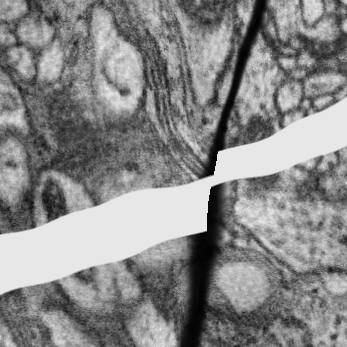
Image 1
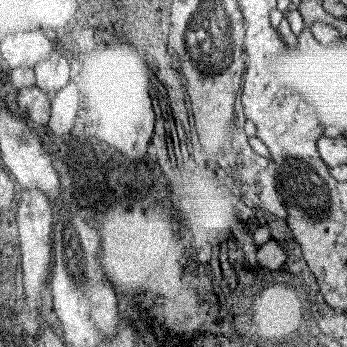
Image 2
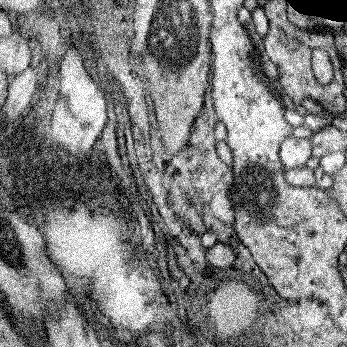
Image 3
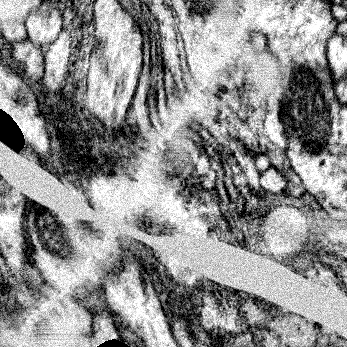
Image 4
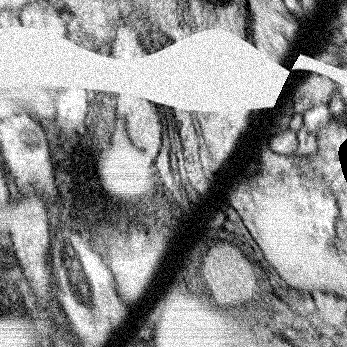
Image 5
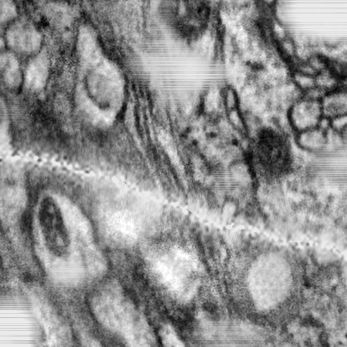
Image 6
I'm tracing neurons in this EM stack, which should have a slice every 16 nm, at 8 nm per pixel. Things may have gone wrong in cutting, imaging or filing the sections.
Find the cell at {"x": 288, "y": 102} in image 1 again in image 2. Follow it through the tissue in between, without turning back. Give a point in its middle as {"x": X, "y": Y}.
{"x": 334, "y": 152}

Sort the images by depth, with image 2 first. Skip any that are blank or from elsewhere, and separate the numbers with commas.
2, 4, 3, 5, 6, 1

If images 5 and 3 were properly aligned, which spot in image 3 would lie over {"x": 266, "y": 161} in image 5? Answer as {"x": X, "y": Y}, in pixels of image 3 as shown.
{"x": 281, "y": 192}

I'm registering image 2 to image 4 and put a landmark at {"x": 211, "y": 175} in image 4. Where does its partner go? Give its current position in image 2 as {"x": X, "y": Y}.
{"x": 207, "y": 249}

